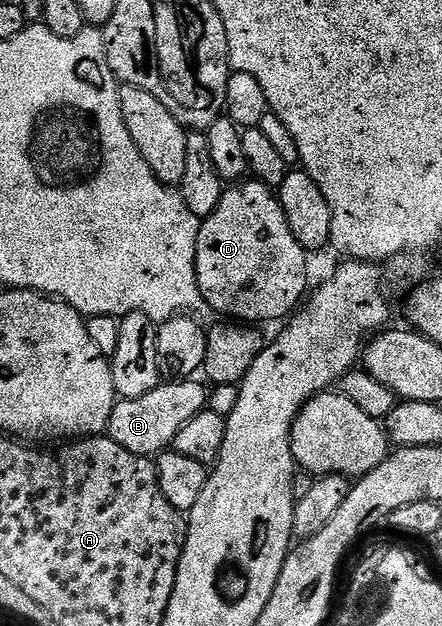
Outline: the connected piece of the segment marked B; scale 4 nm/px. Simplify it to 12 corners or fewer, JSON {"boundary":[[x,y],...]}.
{"boundary":[[162,382],[118,399],[107,435],[156,457],[206,411],[207,388]]}

